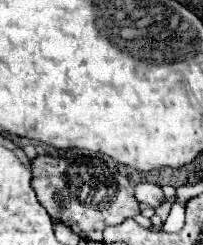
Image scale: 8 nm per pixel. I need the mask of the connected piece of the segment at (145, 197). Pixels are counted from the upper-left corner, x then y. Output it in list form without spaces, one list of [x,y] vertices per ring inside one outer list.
[[[139,183],[135,187],[135,197],[137,197],[139,203],[151,205],[153,209],[157,209],[165,201],[165,195],[163,195],[161,187],[155,185],[155,183]]]

